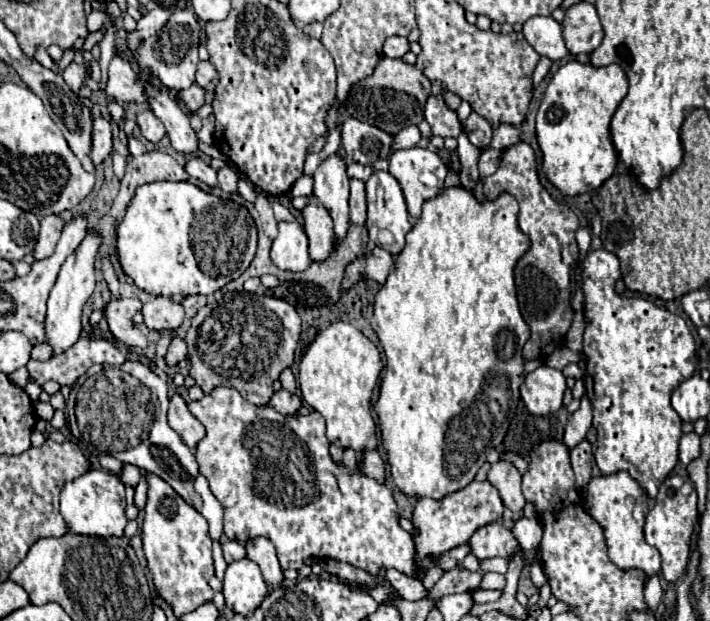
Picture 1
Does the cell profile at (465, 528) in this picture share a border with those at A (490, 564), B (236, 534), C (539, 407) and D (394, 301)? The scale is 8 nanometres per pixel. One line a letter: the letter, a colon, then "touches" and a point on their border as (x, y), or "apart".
A: apart
B: touches (415, 550)
C: apart
D: touches (448, 493)

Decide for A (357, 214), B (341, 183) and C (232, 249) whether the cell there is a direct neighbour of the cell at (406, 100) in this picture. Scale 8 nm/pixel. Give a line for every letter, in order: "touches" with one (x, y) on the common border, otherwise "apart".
A: apart
B: apart
C: apart

